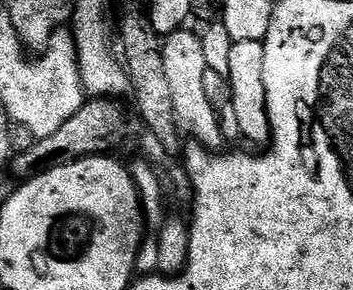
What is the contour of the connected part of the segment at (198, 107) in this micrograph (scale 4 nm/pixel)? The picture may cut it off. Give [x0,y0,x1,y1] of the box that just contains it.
[162,27,222,147]

